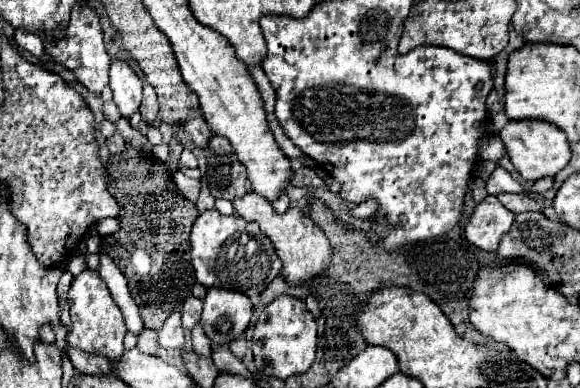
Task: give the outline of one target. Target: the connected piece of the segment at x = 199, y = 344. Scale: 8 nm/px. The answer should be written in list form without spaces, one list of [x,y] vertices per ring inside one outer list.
[[[196,325],[192,329],[192,347],[200,357],[210,357],[212,355],[212,345],[210,345],[210,341],[204,335],[204,329],[200,325]]]

